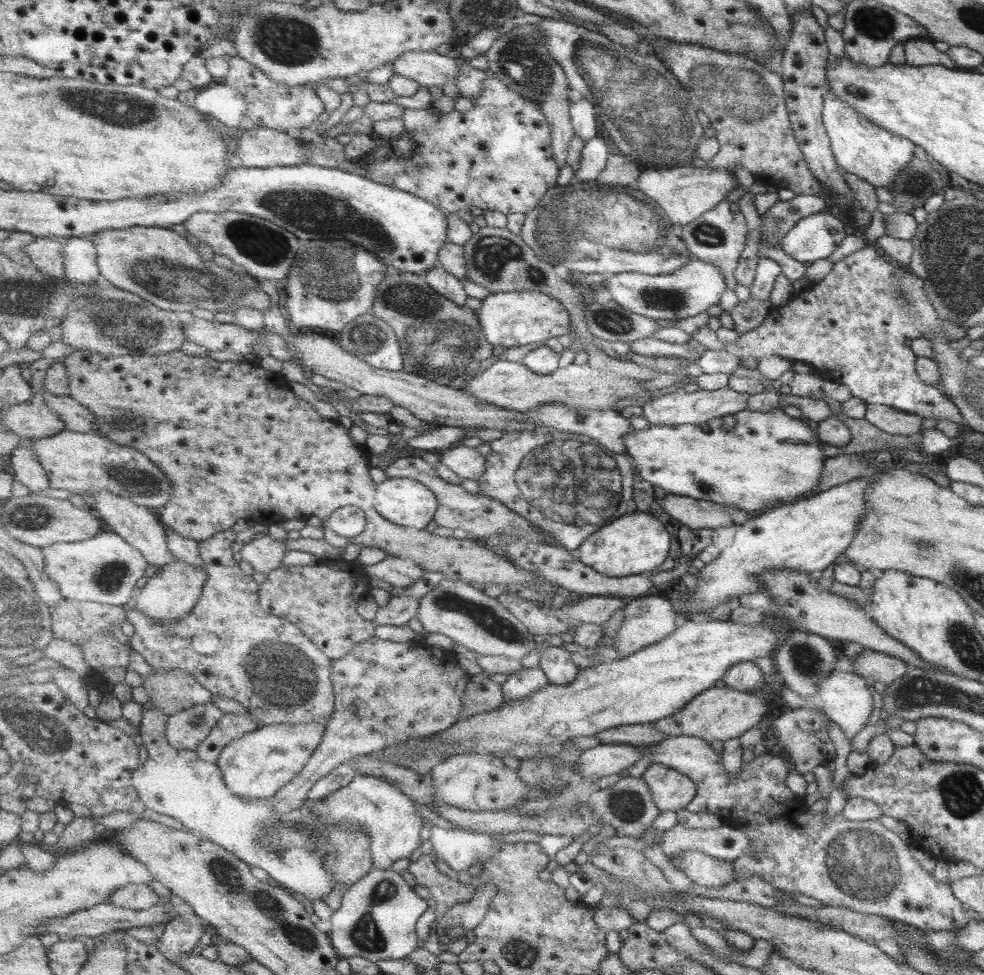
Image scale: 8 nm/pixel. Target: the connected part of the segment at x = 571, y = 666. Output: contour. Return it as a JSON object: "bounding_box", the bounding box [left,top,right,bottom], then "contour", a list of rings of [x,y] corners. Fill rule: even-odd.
{"bounding_box":[540,646,581,686],"contour":[[[546,646],[541,653],[540,667],[547,672],[552,683],[560,686],[572,684],[581,674],[581,668],[576,666],[571,652],[563,646]]]}

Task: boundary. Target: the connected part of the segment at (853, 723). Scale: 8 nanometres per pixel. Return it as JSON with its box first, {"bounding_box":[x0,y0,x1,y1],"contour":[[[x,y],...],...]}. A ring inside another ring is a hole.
{"bounding_box":[817,667,874,740],"contour":[[[839,667],[817,684],[817,699],[830,721],[835,722],[849,740],[853,740],[870,720],[874,701],[867,687],[868,681],[846,667]]]}

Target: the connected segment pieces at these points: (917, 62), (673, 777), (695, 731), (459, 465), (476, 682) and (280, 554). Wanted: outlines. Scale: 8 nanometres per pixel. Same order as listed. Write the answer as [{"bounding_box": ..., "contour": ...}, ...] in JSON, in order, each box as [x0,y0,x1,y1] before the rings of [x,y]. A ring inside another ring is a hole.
[{"bounding_box":[904,39,957,69],"contour":[[[908,39],[904,46],[905,63],[910,66],[932,66],[940,64],[948,69],[957,69],[956,64],[944,53],[937,50],[934,42]]]},{"bounding_box":[644,762,696,811],"contour":[[[654,762],[644,777],[649,782],[654,800],[661,811],[687,809],[696,798],[694,779],[667,764]]]},{"bounding_box":[654,686,768,743],"contour":[[[712,686],[702,691],[692,702],[689,702],[674,716],[654,722],[654,724],[670,737],[693,736],[710,743],[713,740],[726,742],[728,738],[739,738],[750,728],[758,726],[760,720],[768,710],[768,696],[762,694],[742,692],[732,687]]]},{"bounding_box":[442,445,487,482],"contour":[[[464,445],[447,449],[443,454],[442,462],[463,479],[479,482],[482,475],[486,474],[487,457],[480,454],[476,447]]]},{"bounding_box":[461,675,506,718],"contour":[[[474,675],[465,694],[465,710],[461,718],[504,708],[506,702],[503,684],[495,682],[488,675]]]},{"bounding_box":[240,534,290,576],"contour":[[[264,534],[256,536],[254,541],[240,547],[243,558],[254,566],[255,570],[267,576],[280,568],[290,552],[286,541],[274,540],[272,536]]]}]

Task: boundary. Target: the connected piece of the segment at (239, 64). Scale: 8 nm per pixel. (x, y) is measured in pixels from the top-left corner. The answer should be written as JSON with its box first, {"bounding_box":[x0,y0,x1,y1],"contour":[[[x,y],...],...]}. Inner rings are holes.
{"bounding_box":[220,57,328,134],"contour":[[[234,57],[230,60],[230,70],[229,77],[225,82],[220,83],[233,86],[246,96],[249,102],[246,114],[249,124],[298,134],[306,128],[314,128],[314,122],[320,121],[320,116],[328,111],[320,93],[309,85],[280,84],[267,72],[257,68],[254,64],[250,64],[242,57]]]}

